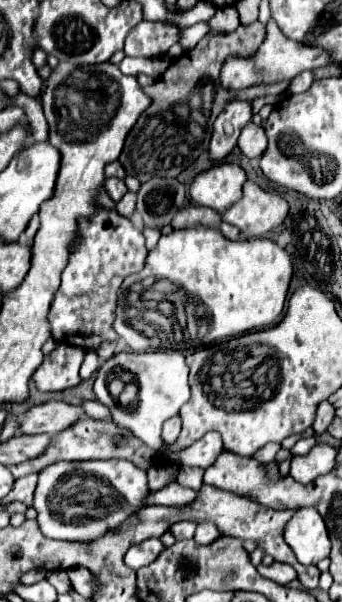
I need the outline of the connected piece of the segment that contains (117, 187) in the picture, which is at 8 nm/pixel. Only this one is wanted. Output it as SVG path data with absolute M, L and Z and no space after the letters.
M111 176L111 178L105 178L105 188L107 188L109 196L111 196L115 202L119 202L119 200L121 200L121 196L127 192L127 186L125 186L125 182L123 182L121 178L115 178L115 176Z

